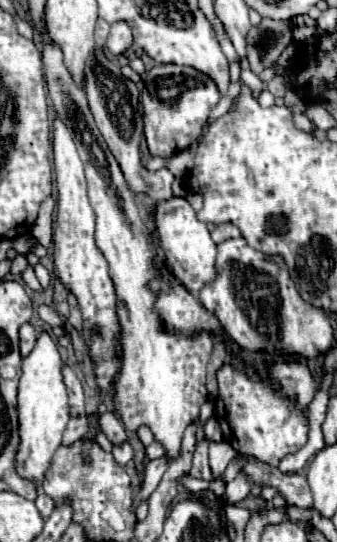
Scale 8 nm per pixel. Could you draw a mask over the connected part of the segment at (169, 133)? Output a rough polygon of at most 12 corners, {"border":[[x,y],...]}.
{"border":[[156,65],[140,99],[150,155],[198,143],[220,91],[194,67]]}

